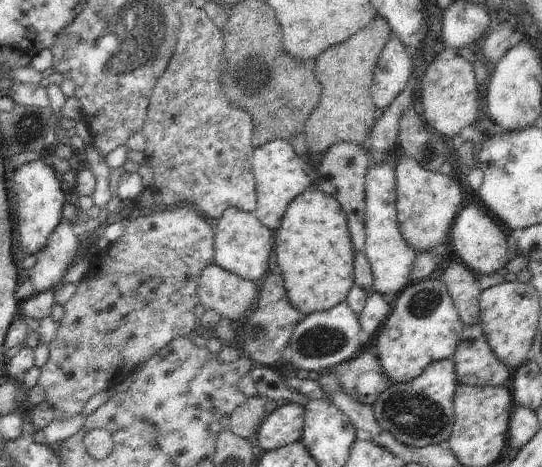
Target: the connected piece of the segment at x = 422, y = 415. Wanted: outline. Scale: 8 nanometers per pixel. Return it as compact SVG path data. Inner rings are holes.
M445 358L428 365L409 383L392 383L372 405L377 423L399 443L415 449L447 441L453 429L453 402L458 384L454 365L452 358Z

